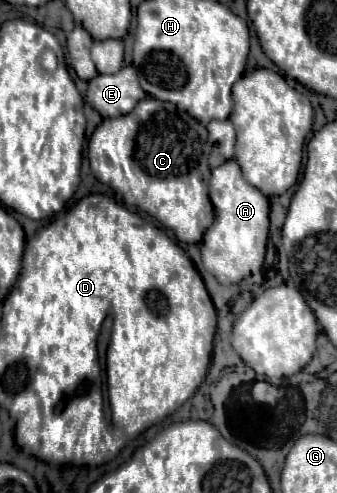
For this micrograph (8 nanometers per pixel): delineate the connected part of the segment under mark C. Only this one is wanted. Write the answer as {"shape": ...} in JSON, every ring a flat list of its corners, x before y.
{"shape":[[151,96,127,116,105,118,89,140,89,162,97,180,111,186,128,209,151,214,185,244,199,244,215,218,209,200,209,154,207,128,179,114,175,104]]}

